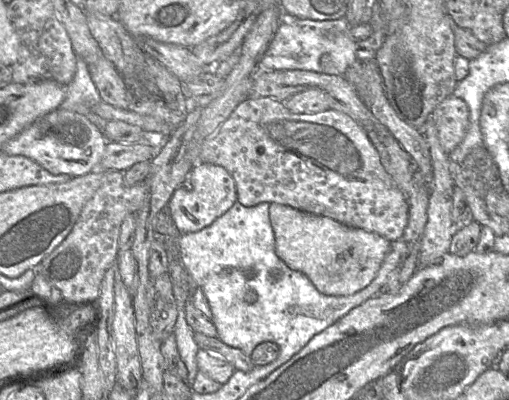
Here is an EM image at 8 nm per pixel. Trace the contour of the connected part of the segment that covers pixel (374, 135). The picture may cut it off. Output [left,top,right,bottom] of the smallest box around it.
[366,121,430,285]

